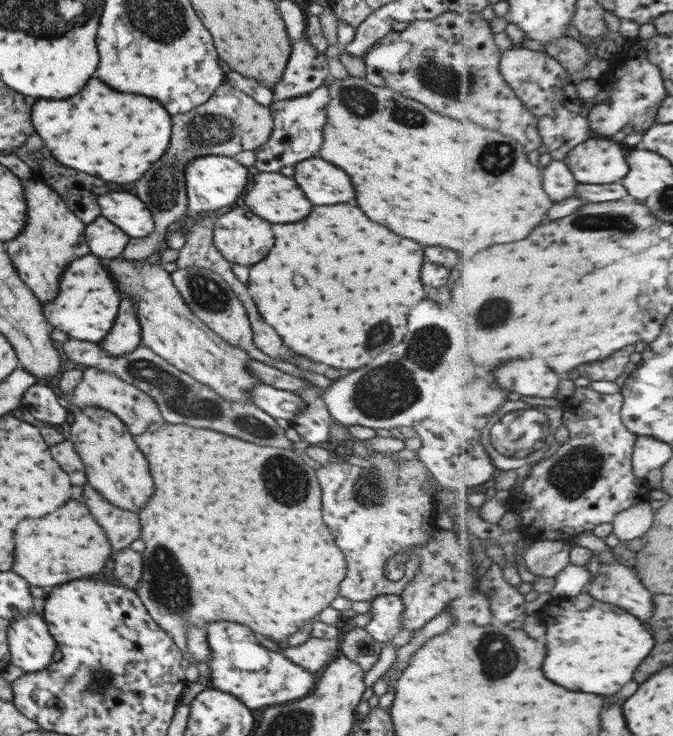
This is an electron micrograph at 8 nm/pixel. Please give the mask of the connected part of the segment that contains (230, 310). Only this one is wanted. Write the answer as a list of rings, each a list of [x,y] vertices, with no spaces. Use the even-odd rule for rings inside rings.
[[[190,266],[189,268],[176,269],[176,271],[171,273],[171,277],[181,298],[188,306],[188,309],[190,309],[202,323],[206,324],[208,329],[212,329],[220,339],[224,339],[226,343],[240,350],[245,350],[252,359],[258,360],[258,362],[262,362],[263,364],[268,364],[268,366],[272,366],[296,378],[304,378],[323,391],[326,391],[326,389],[332,385],[332,381],[325,377],[325,375],[320,375],[316,372],[302,371],[293,363],[274,360],[266,356],[253,342],[253,332],[250,330],[250,322],[248,322],[248,316],[246,316],[244,306],[240,304],[240,300],[236,298],[236,294],[230,290],[230,285],[220,275],[207,268]]]

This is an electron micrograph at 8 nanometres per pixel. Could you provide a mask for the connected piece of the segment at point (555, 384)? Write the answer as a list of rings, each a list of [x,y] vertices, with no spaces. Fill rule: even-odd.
[[[512,360],[494,370],[502,388],[524,396],[552,398],[560,388],[560,374],[542,360]]]

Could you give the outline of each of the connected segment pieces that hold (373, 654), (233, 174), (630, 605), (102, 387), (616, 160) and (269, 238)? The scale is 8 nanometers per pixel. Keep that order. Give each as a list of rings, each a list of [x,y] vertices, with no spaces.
[[[356,627],[342,637],[339,650],[350,660],[358,662],[366,672],[376,664],[383,647],[384,644],[374,640],[366,629]]]
[[[208,155],[189,160],[184,168],[186,174],[188,210],[187,216],[198,218],[222,206],[231,206],[242,196],[248,186],[248,168],[229,156]]]
[[[620,562],[603,564],[589,593],[602,602],[616,604],[648,622],[654,616],[654,594],[642,584],[638,572]]]
[[[88,367],[87,371],[83,372],[83,378],[69,396],[68,402],[72,408],[96,407],[113,412],[124,421],[127,428],[130,428],[130,434],[140,434],[152,423],[164,423],[162,413],[151,396],[135,384],[128,384],[125,380],[112,375],[112,372],[98,371],[97,368]]]
[[[593,136],[586,143],[574,148],[566,162],[572,168],[572,172],[576,174],[576,178],[586,184],[614,184],[614,182],[620,182],[622,178],[626,178],[630,172],[626,150],[624,150],[620,138],[617,137]]]
[[[237,207],[218,217],[213,232],[213,243],[229,263],[236,262],[240,266],[252,266],[260,262],[274,246],[272,224],[268,224],[266,220],[260,220],[260,216],[248,210]]]

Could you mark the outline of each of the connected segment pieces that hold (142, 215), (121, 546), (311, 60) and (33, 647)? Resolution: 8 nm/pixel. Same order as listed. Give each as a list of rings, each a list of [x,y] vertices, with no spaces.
[[[124,190],[98,196],[98,206],[102,216],[112,220],[112,224],[121,228],[129,237],[142,238],[154,232],[155,221],[150,209],[141,198]]]
[[[88,481],[83,487],[83,500],[90,508],[94,520],[106,532],[110,540],[111,558],[128,548],[136,538],[140,538],[140,520],[134,512],[124,510],[108,502]]]
[[[305,37],[292,43],[284,74],[273,86],[274,100],[304,96],[321,86],[329,77],[327,58]]]
[[[38,613],[14,619],[7,628],[7,643],[11,664],[24,672],[43,671],[52,663],[52,655],[57,649],[48,625]]]

